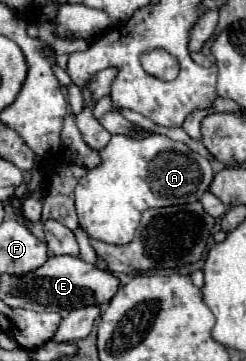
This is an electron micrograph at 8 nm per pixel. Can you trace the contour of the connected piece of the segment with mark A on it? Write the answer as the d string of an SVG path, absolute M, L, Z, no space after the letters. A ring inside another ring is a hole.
M150 134L140 140L134 136L112 136L98 154L102 158L100 166L88 168L74 194L80 226L90 238L106 244L128 244L144 210L196 202L214 180L208 158L162 134Z

